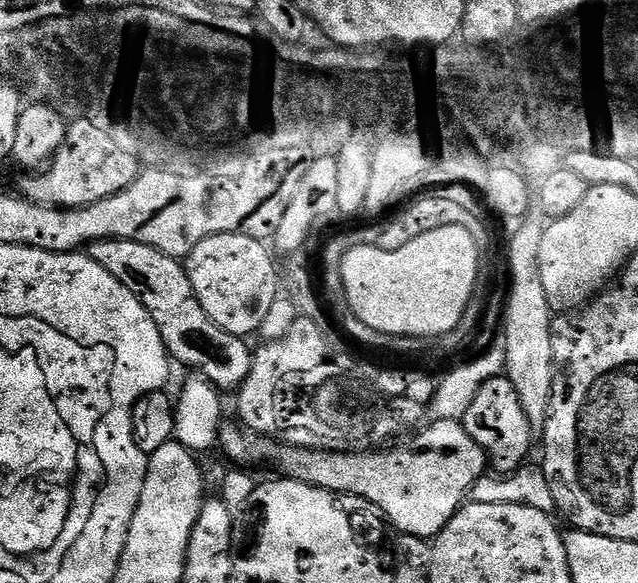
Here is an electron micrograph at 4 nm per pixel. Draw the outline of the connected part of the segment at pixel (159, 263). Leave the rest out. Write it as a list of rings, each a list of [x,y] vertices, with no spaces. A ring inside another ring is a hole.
[[[101,239],[89,244],[88,254],[148,309],[152,321],[156,321],[156,329],[160,329],[166,353],[175,364],[191,367],[194,370],[191,372],[217,387],[219,392],[237,392],[254,364],[254,355],[246,344],[249,342],[241,335],[220,329],[220,325],[204,313],[185,266],[179,260],[160,249],[152,249],[152,245],[127,239]]]

